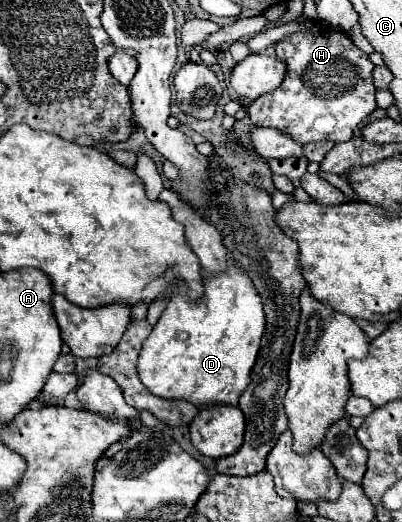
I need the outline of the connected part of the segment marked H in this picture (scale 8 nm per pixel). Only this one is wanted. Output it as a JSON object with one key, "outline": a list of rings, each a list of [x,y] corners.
{"outline":[[[313,24],[309,30],[305,32],[297,32],[293,36],[289,36],[287,40],[275,44],[275,52],[277,58],[281,62],[285,62],[287,66],[287,74],[283,84],[269,96],[259,96],[253,100],[253,104],[249,104],[247,112],[251,116],[251,124],[253,126],[269,126],[269,128],[277,128],[279,132],[291,136],[295,142],[299,144],[307,144],[307,142],[319,142],[319,140],[331,140],[331,142],[347,142],[353,136],[355,126],[359,126],[375,108],[375,86],[373,86],[373,62],[369,60],[369,56],[365,52],[361,52],[347,34],[333,30],[333,28],[325,28],[319,24]]]}

